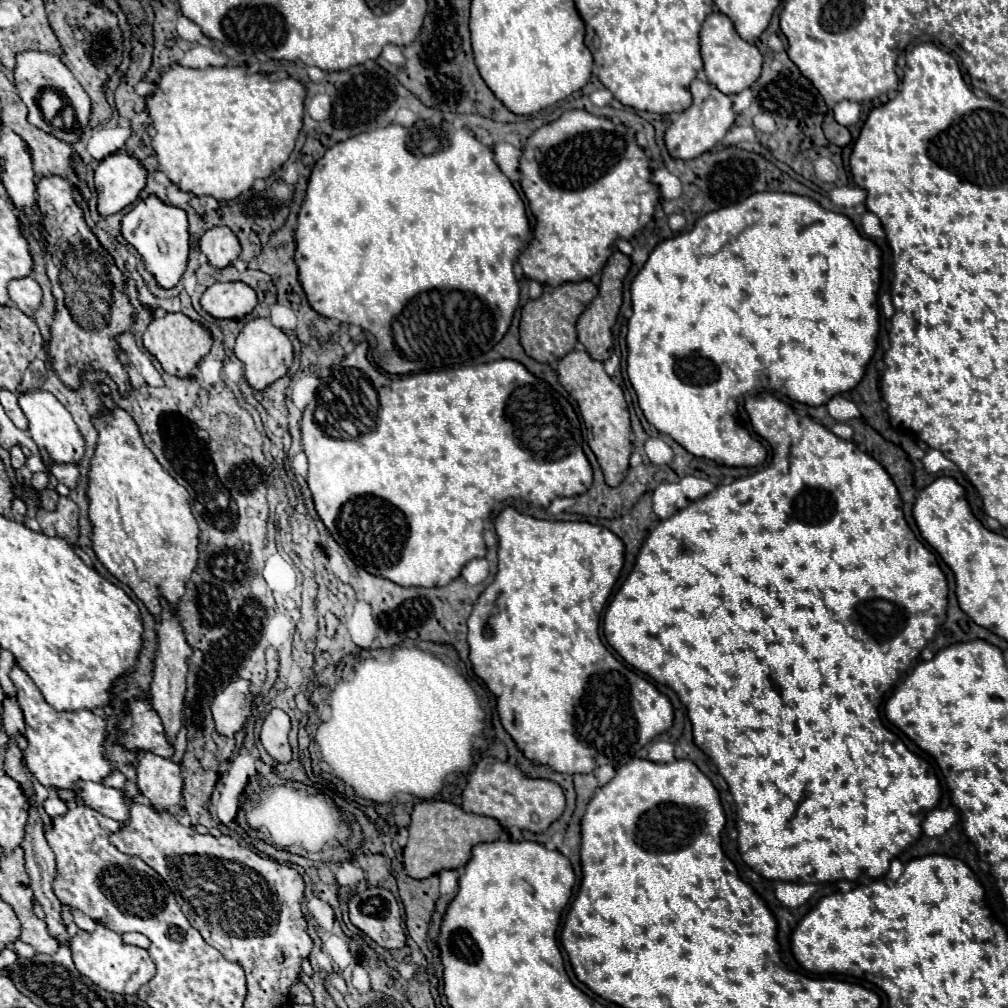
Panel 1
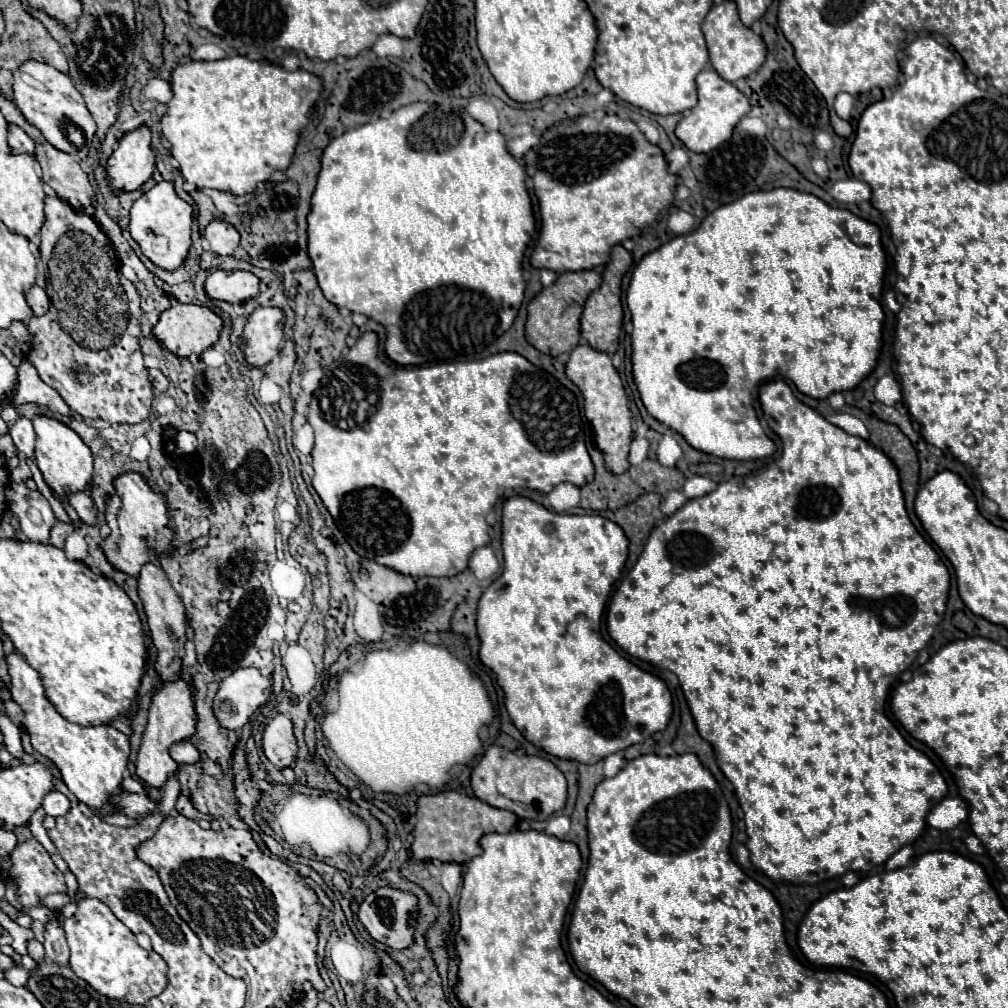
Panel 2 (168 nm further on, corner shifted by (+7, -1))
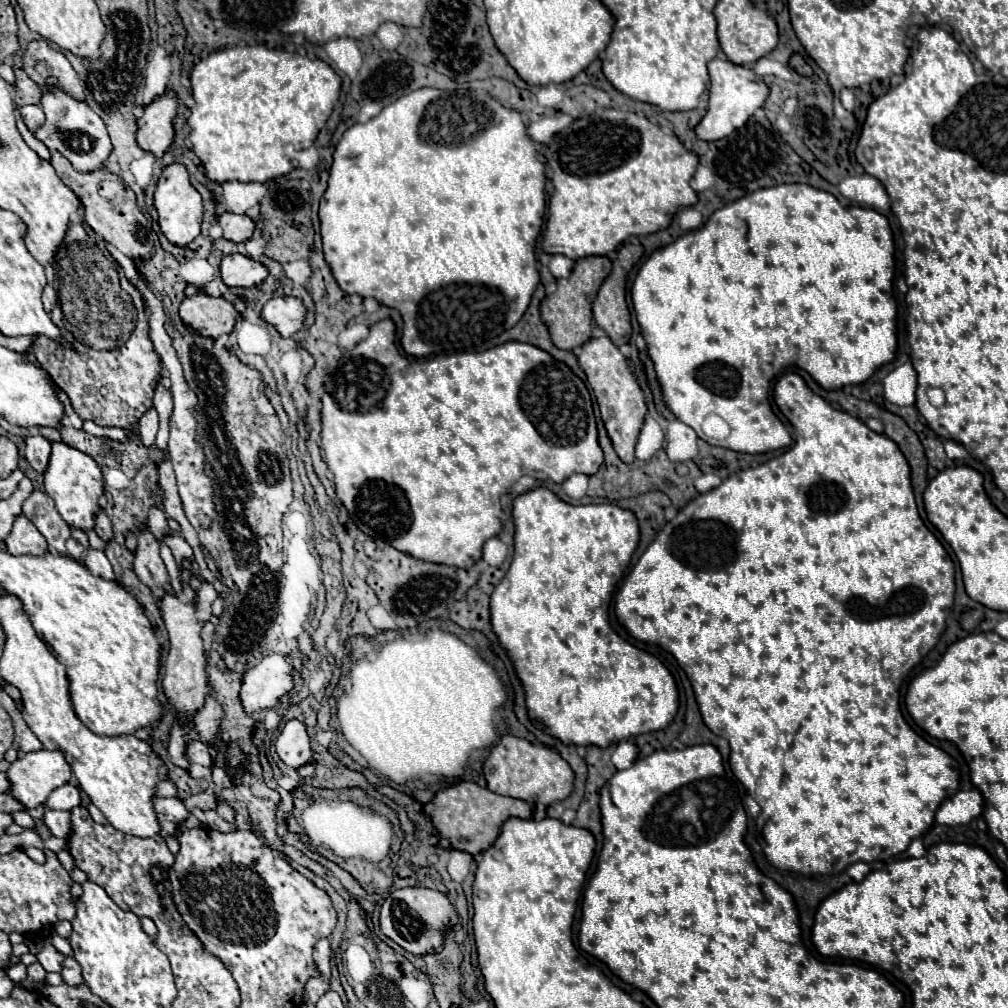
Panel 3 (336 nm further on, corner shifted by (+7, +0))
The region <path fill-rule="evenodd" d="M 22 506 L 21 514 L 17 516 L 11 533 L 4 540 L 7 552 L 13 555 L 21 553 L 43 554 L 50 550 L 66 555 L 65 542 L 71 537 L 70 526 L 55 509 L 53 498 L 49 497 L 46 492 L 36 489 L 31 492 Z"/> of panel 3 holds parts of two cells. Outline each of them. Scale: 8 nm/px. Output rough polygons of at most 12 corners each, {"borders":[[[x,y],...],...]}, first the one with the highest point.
{"borders":[[[36,489],[21,513],[48,549],[66,555],[70,526],[53,498]],[[17,516],[4,540],[7,552],[43,554],[44,536],[29,519]]]}

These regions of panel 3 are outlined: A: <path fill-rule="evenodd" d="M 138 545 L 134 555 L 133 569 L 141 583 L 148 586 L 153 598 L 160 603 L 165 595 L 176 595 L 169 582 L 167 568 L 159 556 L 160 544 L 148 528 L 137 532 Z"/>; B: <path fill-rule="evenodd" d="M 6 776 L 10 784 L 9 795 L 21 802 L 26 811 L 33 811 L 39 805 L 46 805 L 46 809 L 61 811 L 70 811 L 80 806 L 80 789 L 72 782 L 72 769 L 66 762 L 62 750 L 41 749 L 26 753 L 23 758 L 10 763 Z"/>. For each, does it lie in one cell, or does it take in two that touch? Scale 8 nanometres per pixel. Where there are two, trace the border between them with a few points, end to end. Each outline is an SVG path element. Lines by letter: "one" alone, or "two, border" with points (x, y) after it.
A: one
B: two, border (71, 782), (63, 783), (57, 787), (46, 798), (43, 802), (44, 804)

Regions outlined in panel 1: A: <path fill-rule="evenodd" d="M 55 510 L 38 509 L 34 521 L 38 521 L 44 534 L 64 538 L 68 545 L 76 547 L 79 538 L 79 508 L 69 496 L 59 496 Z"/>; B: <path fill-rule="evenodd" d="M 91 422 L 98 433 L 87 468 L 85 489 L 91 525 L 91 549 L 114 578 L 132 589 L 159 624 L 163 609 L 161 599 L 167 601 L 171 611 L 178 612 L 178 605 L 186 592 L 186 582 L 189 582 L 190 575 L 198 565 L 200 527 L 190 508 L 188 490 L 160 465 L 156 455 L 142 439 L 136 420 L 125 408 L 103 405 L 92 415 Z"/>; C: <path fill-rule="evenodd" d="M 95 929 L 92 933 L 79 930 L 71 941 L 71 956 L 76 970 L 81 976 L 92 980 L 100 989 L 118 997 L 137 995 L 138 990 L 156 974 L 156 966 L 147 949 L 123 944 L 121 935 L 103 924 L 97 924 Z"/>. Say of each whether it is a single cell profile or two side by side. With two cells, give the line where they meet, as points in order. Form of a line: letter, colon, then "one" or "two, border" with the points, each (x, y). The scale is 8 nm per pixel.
A: one
B: one
C: one

